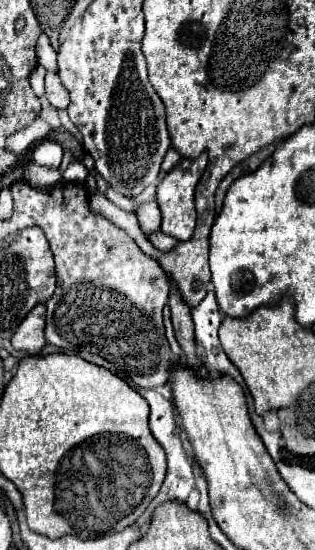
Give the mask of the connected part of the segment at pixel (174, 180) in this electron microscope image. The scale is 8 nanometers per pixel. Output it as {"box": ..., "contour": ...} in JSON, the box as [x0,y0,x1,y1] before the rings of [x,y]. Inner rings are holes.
{"box":[156,151,208,240],"contour":[[[206,151],[202,153],[202,168],[200,168],[200,160],[190,160],[190,158],[182,158],[158,184],[156,190],[156,202],[160,206],[162,212],[162,232],[176,238],[176,240],[188,240],[194,232],[194,224],[196,224],[196,210],[194,210],[194,188],[204,172],[208,164],[208,154]]]}

